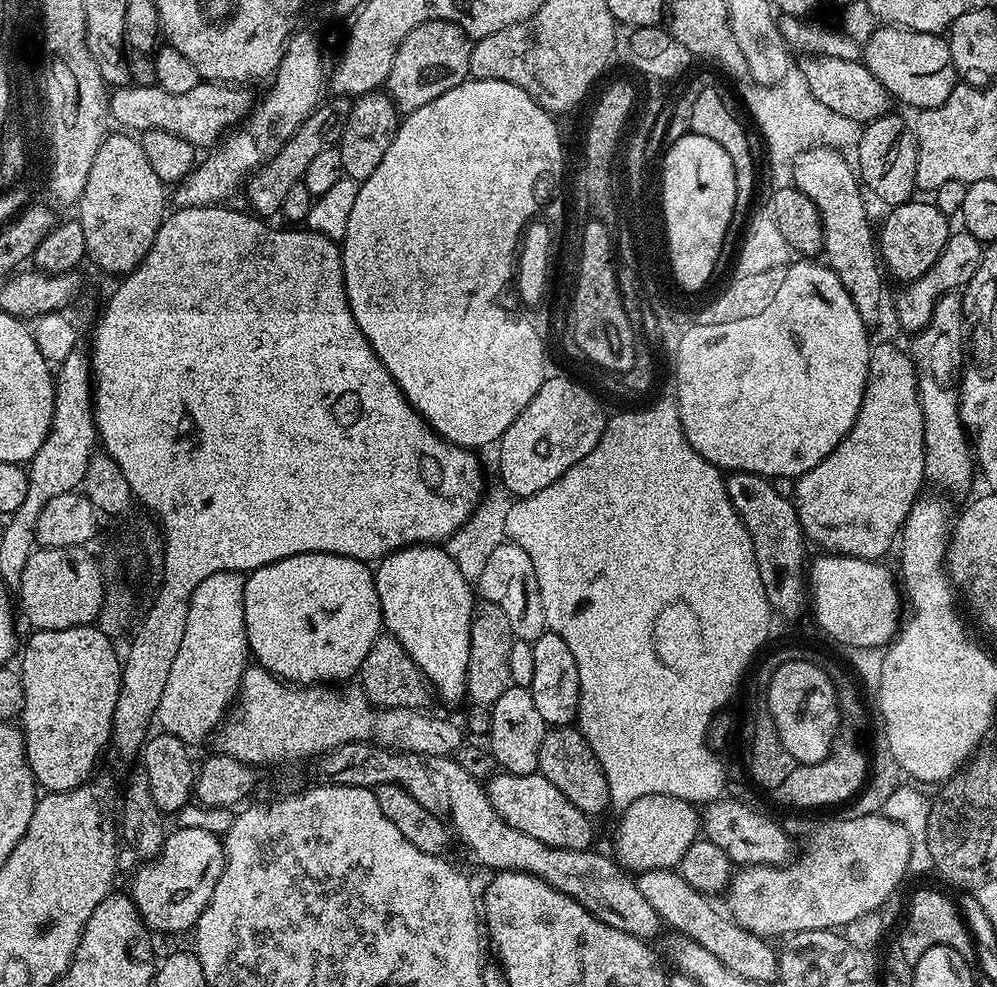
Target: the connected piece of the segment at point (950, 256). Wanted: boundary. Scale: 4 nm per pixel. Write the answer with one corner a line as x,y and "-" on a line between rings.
963,230
953,231
949,235
946,246
938,258
938,262
934,262
934,266
930,266
930,270
926,270
926,274
922,274
922,278
909,280
901,287
904,289
896,296
897,322
909,334
922,331
928,325
936,303
946,293
963,289
970,282
970,278
974,278
974,270
978,270
981,255
981,241
974,239
969,232

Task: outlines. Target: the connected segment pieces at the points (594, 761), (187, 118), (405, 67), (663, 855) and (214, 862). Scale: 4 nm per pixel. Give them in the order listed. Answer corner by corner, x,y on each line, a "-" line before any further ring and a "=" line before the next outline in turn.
549,727
542,738
538,762
540,775
554,782
554,786
558,786
558,790
562,790
562,794
566,794
566,798
570,798
570,802
574,802
574,806
578,806
578,810
582,810
588,817
596,818
604,807
609,807
606,774
579,727
=
201,82
198,86
194,86
194,90
186,90
186,94
170,94
156,84
150,86
132,84
122,88
112,88
110,92
110,116
115,123
117,120
124,127
121,129
131,130
136,134
150,131
152,128
158,131
168,131
172,135
177,135
178,138
185,139
196,150
201,150
201,148
208,150
252,111
254,96
251,96
244,88
247,87
219,82
=
445,20
422,22
398,46
390,66
386,92
395,101
401,113
407,114
434,102
446,90
458,86
470,76
470,38
457,24
=
646,794
638,798
638,802
630,802
628,808
619,813
620,825
616,828
616,852
614,856
625,869
636,872
649,872
650,870
662,870
663,868
675,869
682,862
682,856
689,849
690,844
701,835
702,816
697,805
688,800
674,798
666,794
=
177,827
175,831
165,835
159,856
139,865
130,889
144,925
156,934
195,929
224,869
224,841
219,835
206,829

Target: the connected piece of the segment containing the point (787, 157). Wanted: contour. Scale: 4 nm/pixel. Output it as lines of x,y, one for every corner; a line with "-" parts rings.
798,66
788,68
785,78
770,87
747,85
744,102
761,134
766,140
770,154
773,185
789,185
792,181
792,165
798,154
819,142
831,144
846,158
858,156
863,125
852,118
837,114
828,106
818,102
809,92
806,78

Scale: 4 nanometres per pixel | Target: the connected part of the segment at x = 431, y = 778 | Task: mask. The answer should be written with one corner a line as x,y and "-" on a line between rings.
367,740
346,742
329,752
315,757
312,768
316,784
337,784
375,789
383,784
402,786
416,802
426,806
430,814
444,818
451,831
460,835
460,840
476,855
476,860
496,872
525,872
542,878
554,890
562,890
574,902
578,902
590,914
594,914
606,926
622,930
639,940
655,941
662,929
660,916
646,902
642,890
638,890
635,879
611,855
603,856
597,850
562,850
514,830
494,810
488,801
485,785
475,780
471,772
452,756
435,756
402,752
373,744

